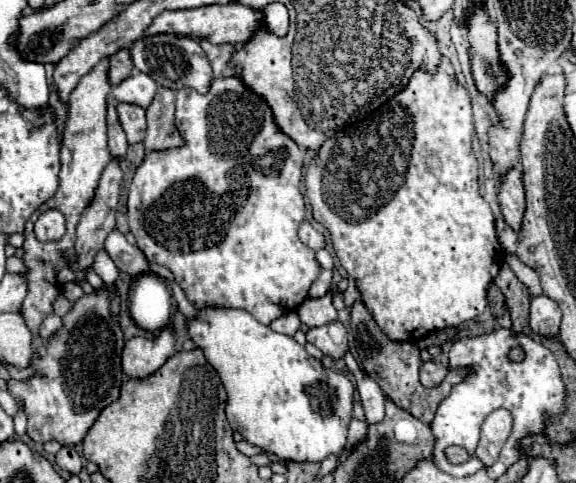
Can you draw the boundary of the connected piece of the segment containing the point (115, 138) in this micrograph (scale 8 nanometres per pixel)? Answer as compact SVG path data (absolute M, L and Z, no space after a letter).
M111 100L107 104L107 134L109 134L111 156L125 156L125 150L129 144L127 144L127 138L125 138L121 124L119 124L115 102L111 102Z

